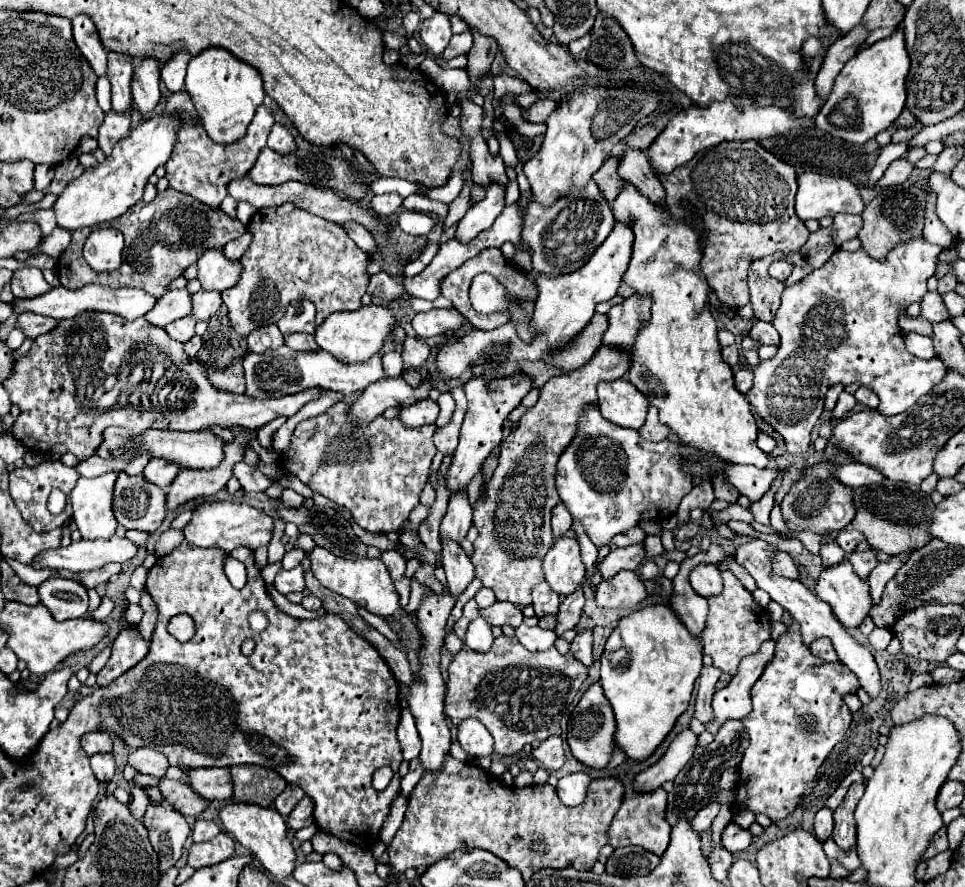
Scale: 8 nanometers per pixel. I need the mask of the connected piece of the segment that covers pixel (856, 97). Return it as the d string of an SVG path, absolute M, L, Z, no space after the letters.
M898 29L892 37L862 49L852 57L834 81L834 89L828 101L816 115L816 127L824 129L832 137L864 145L868 139L876 137L880 131L888 129L906 105L906 75L910 59L904 47L904 33Z

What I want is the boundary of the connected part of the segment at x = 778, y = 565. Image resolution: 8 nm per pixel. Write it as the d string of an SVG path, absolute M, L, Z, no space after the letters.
M778 551L772 559L772 571L776 575L782 575L782 577L788 577L788 579L798 579L798 569L792 561L792 557L784 551Z

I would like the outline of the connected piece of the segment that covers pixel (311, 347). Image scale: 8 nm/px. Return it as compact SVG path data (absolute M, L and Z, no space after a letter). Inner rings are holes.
M292 335L292 337L286 337L284 341L290 349L296 349L296 351L304 351L304 353L320 351L318 343L314 341L314 335Z

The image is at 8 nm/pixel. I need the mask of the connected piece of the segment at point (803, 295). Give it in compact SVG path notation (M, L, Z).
M924 237L898 245L884 263L872 259L864 249L854 253L838 249L820 269L784 289L782 305L772 321L780 336L778 353L770 361L760 361L760 365L754 367L754 385L746 397L754 411L784 437L788 453L802 455L808 451L810 431L822 415L826 391L836 383L862 383L878 395L884 415L896 415L916 405L922 395L930 393L932 387L946 377L948 369L942 359L920 361L912 357L904 345L904 333L898 327L900 311L910 303L922 303L922 297L928 293L926 281L936 273L936 257L940 251L938 245L928 243Z

